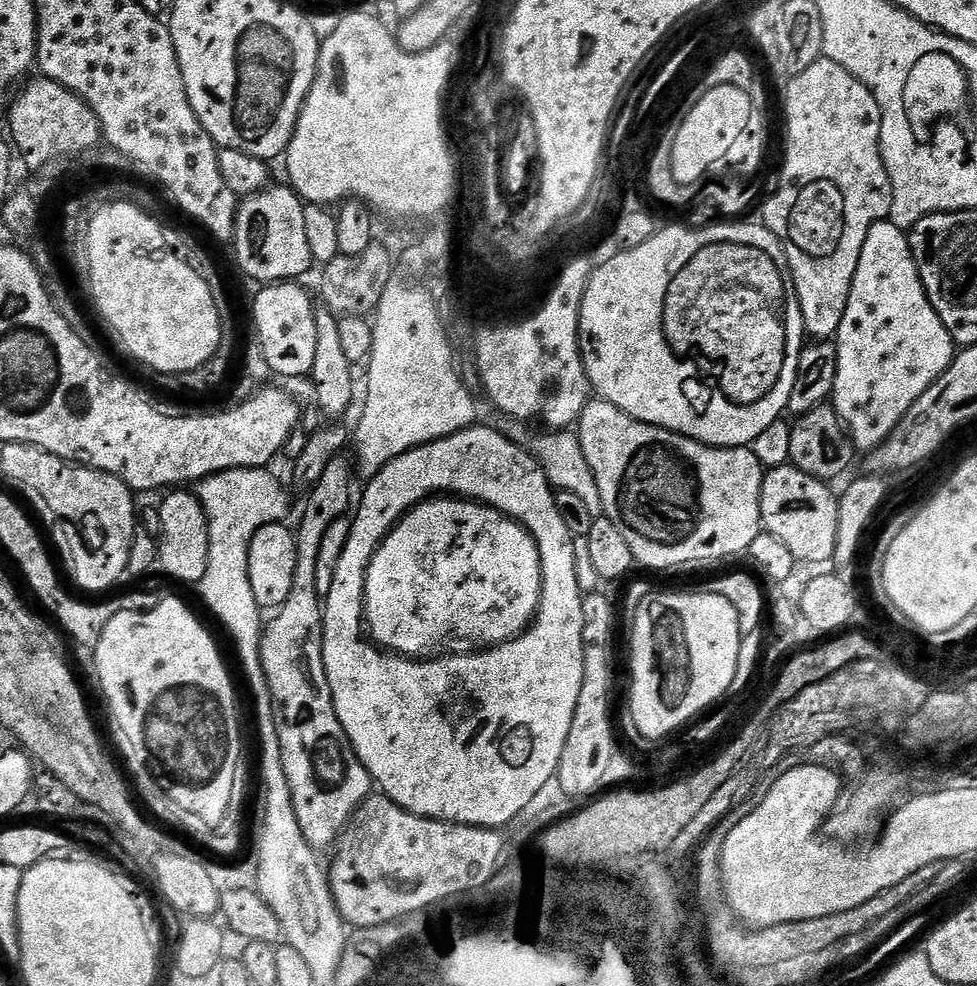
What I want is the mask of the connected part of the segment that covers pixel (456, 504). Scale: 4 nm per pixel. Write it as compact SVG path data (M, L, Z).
M429 498L423 504L416 505L412 511L408 512L400 521L397 522L395 528L389 532L388 537L380 544L380 549L372 556L371 562L368 564L368 573L364 579L364 620L366 621L366 628L372 631L371 639L375 641L381 649L387 650L389 653L405 658L432 658L441 651L447 640L469 640L469 645L472 646L495 646L497 644L504 644L507 640L515 640L516 637L521 636L528 630L528 625L536 619L536 611L540 605L540 595L542 594L542 562L540 561L540 551L534 542L534 538L524 529L517 520L511 520L506 514L502 514L497 508L491 508L489 504L481 504L475 500L467 498Z

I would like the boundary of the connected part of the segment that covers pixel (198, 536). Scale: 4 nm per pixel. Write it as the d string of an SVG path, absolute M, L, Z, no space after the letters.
M172 490L160 504L160 532L158 531L158 568L184 584L199 585L208 569L210 534L208 516L200 504L199 495L188 490Z

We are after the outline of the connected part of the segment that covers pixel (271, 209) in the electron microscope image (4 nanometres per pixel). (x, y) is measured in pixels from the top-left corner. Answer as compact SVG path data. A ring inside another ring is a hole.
M268 186L249 196L236 209L236 260L252 280L267 286L277 282L292 282L304 278L314 261L306 242L305 201L291 187Z

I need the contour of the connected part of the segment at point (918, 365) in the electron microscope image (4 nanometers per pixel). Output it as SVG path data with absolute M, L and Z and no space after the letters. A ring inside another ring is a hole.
M881 222L872 227L870 234L866 234L866 246L862 246L862 258L858 258L858 270L846 302L846 314L842 314L842 326L838 326L834 343L836 377L830 403L840 415L853 445L867 454L895 430L910 406L947 371L958 352L952 335L946 330L942 318L938 318L926 294L905 229L891 222Z

